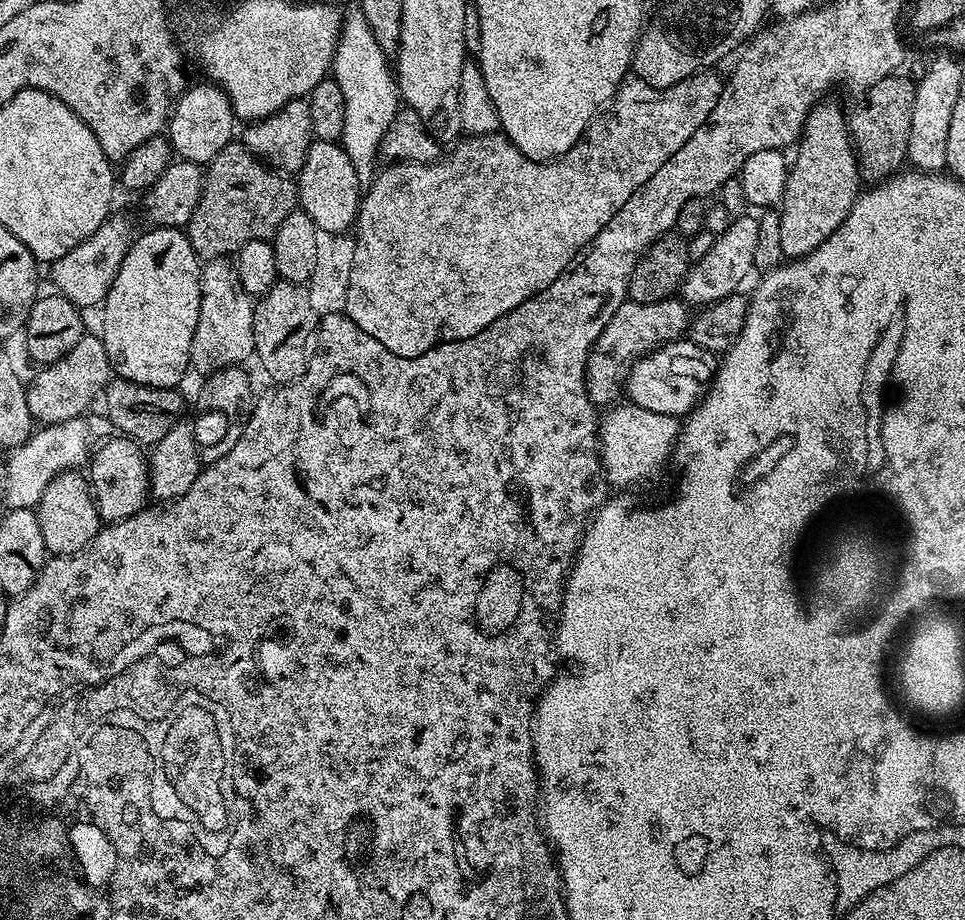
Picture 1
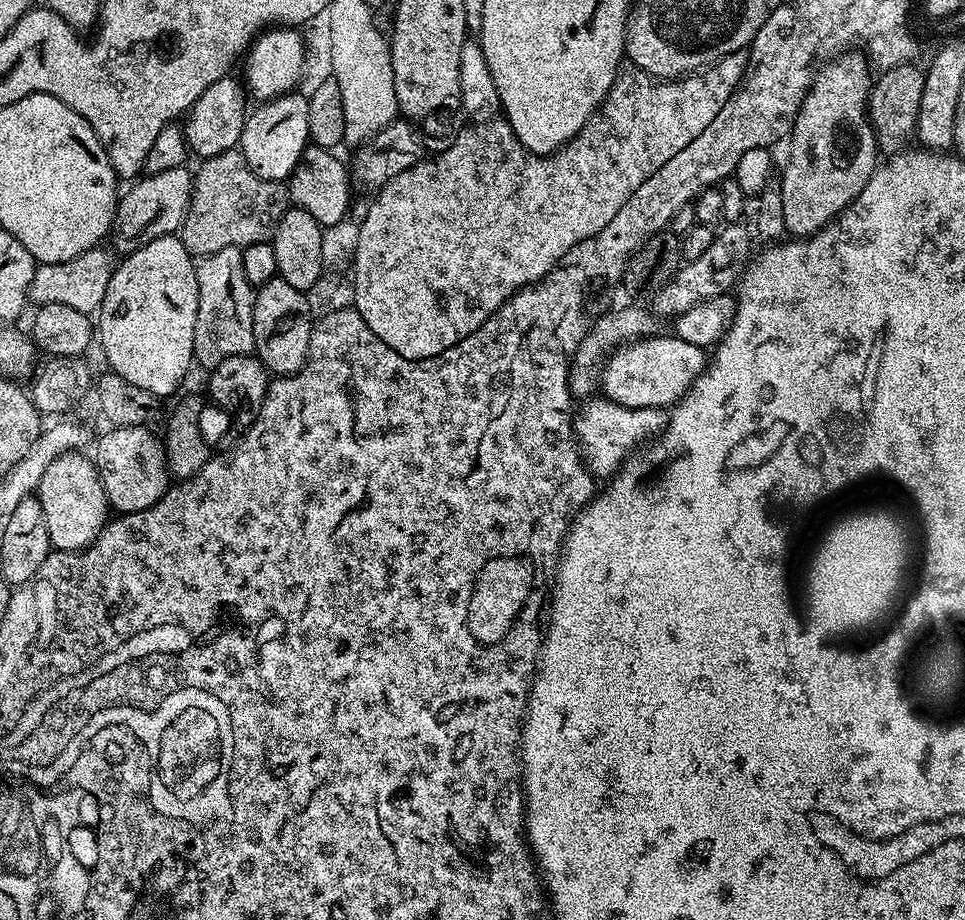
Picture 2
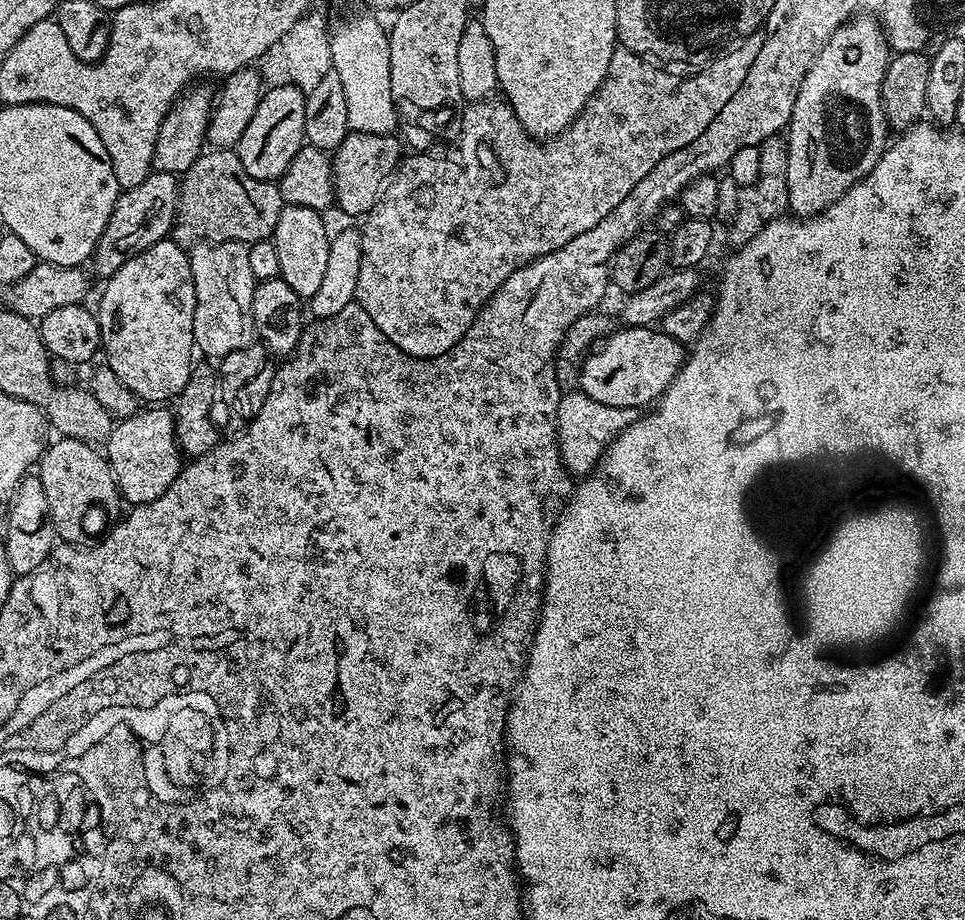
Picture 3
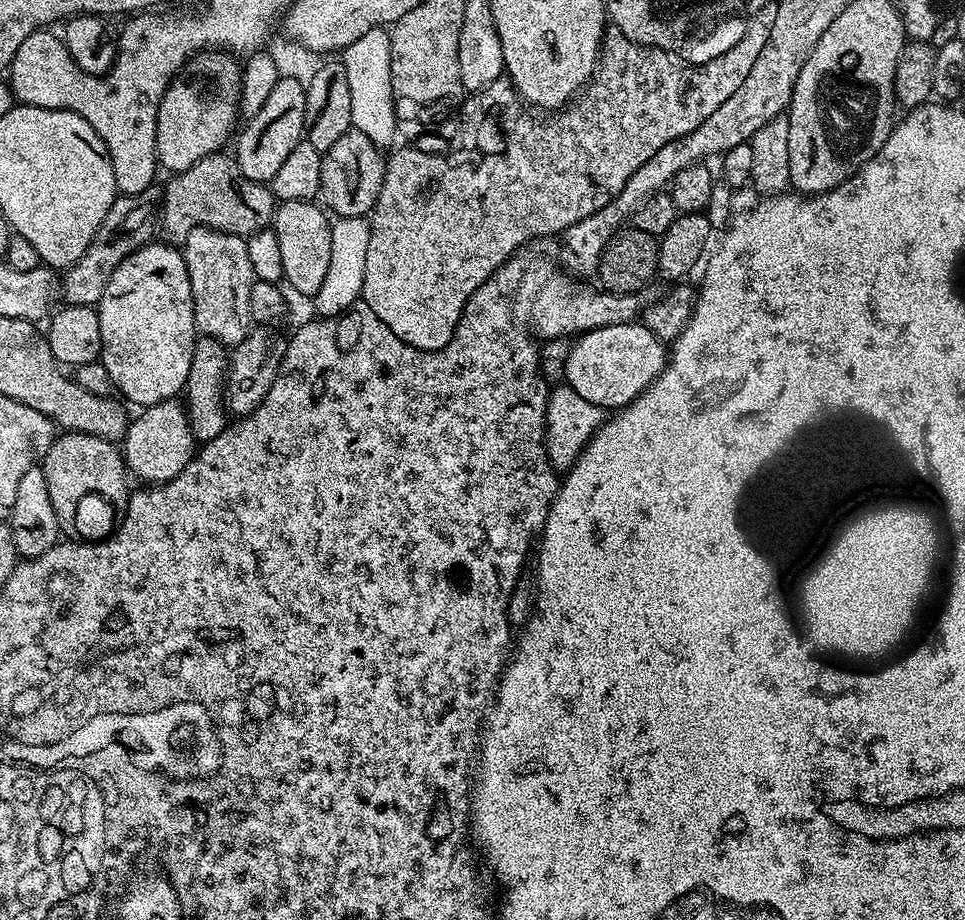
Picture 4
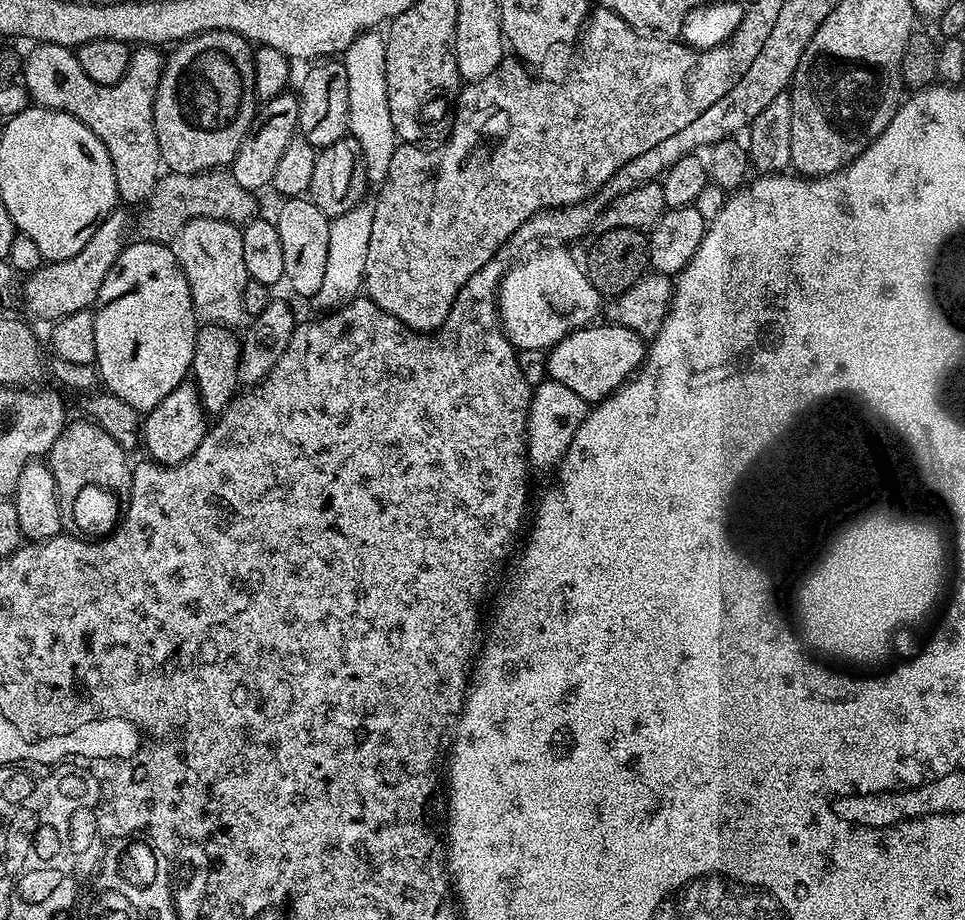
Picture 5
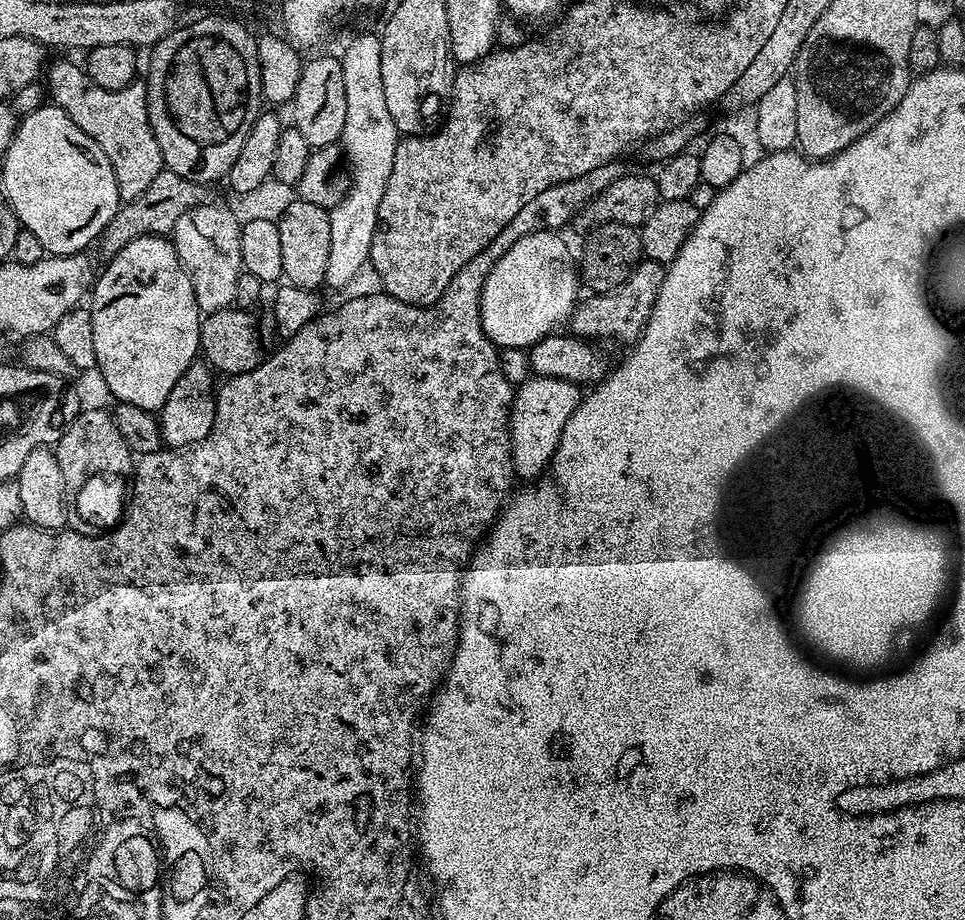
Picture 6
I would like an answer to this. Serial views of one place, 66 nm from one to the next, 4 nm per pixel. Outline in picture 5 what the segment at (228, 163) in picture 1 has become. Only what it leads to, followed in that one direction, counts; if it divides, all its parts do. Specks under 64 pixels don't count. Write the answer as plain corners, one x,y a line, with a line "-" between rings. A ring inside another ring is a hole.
213,170
198,174
178,174
168,172
161,175
154,186
148,201
139,209
140,217
135,217
134,232
137,237
152,244
171,245
176,235
194,218
218,218
228,220
237,226
243,226
257,215
256,199
238,182
234,182
231,171

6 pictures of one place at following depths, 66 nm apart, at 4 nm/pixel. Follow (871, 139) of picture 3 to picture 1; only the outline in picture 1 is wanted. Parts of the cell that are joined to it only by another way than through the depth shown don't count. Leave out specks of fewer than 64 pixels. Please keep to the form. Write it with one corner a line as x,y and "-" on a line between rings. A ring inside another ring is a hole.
828,103
816,104
809,113
804,123
804,129
800,132
800,139
794,148
796,157
792,156
790,160
784,196
778,203
782,250
785,257
788,258
799,258
818,250
818,246
822,246
822,242
826,242
830,238
830,234
834,234
834,230
838,230
838,226
842,226
846,214
850,214
856,197
862,191
860,163
853,147
846,112
845,110
843,112
838,105

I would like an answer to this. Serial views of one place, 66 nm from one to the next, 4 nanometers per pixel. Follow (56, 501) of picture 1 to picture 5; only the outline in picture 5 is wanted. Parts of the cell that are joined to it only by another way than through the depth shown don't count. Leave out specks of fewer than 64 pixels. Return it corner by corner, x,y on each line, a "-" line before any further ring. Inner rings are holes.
91,419
76,420
65,423
58,434
54,446
48,452
46,463
54,474
56,497
60,503
62,529
75,529
74,502
75,496
84,487
107,488
115,494
127,494
132,490
133,465
128,464
129,453
102,426
92,423

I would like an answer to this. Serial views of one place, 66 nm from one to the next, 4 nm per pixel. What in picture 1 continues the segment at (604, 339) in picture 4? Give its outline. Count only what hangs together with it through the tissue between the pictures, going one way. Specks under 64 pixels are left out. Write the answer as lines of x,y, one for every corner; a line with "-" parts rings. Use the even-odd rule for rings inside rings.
690,338
675,340
653,350
632,365
626,381
627,399
657,414
687,417
688,413
704,399
704,394
708,391
713,376
716,375
717,367
717,357

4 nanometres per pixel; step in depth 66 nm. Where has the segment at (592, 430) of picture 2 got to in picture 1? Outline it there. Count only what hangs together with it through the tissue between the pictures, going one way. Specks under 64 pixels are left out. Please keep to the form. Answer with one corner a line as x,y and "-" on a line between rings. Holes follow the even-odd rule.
624,402
624,405
620,405
615,405
606,412
608,414
605,417
604,415
601,417
598,424
598,435
600,437
600,457
609,485
618,486
620,488
617,489
624,490
626,486
634,486
652,479
661,470
666,460
671,459
682,426
675,416
657,414
631,402

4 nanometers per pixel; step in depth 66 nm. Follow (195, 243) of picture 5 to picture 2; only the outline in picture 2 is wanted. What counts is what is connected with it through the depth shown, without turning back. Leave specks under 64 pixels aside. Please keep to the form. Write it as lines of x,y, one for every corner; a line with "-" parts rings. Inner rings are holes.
223,248
203,257
196,265
198,278
198,318
194,326
194,360
213,369
223,359
235,355
249,355
255,349
252,329
253,285
242,270
242,251

